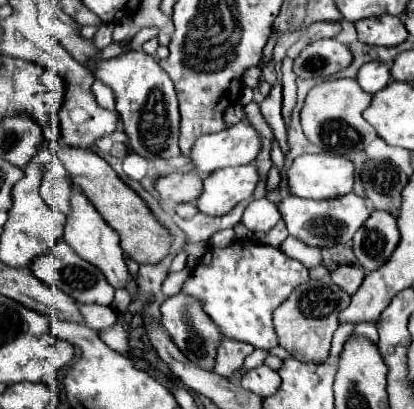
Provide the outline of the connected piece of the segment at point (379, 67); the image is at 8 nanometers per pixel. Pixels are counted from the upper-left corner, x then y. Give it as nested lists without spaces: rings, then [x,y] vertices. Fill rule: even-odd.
[[[372,60],[366,62],[356,76],[356,82],[360,84],[360,88],[368,94],[376,94],[378,90],[382,90],[388,82],[390,82],[390,66],[386,62],[380,60]]]

